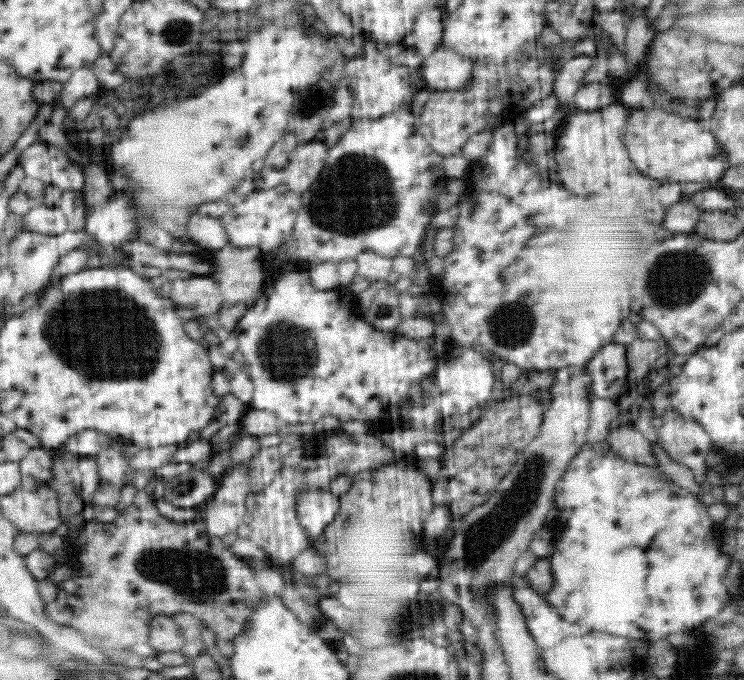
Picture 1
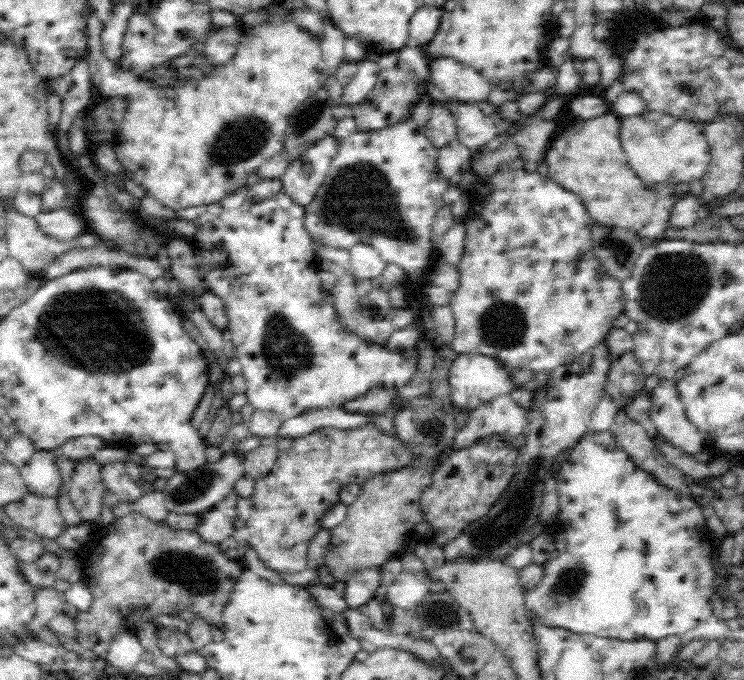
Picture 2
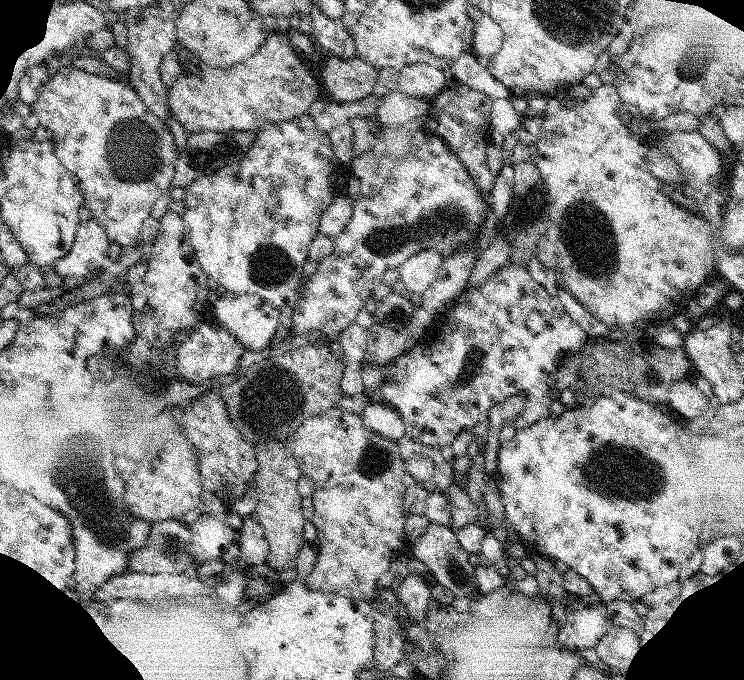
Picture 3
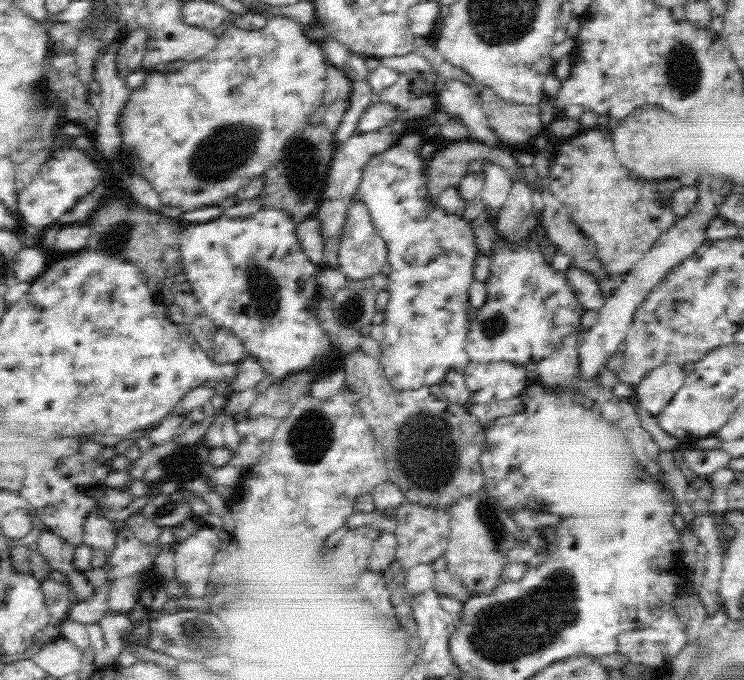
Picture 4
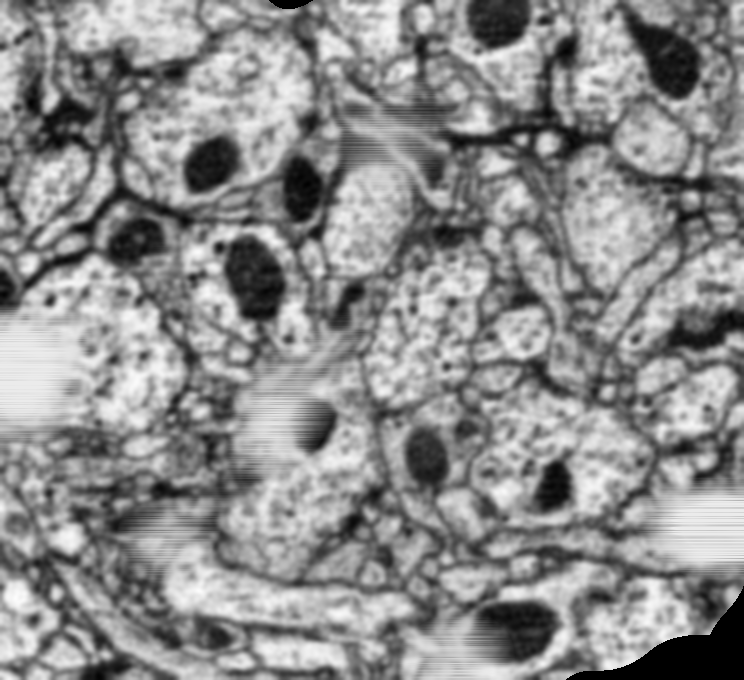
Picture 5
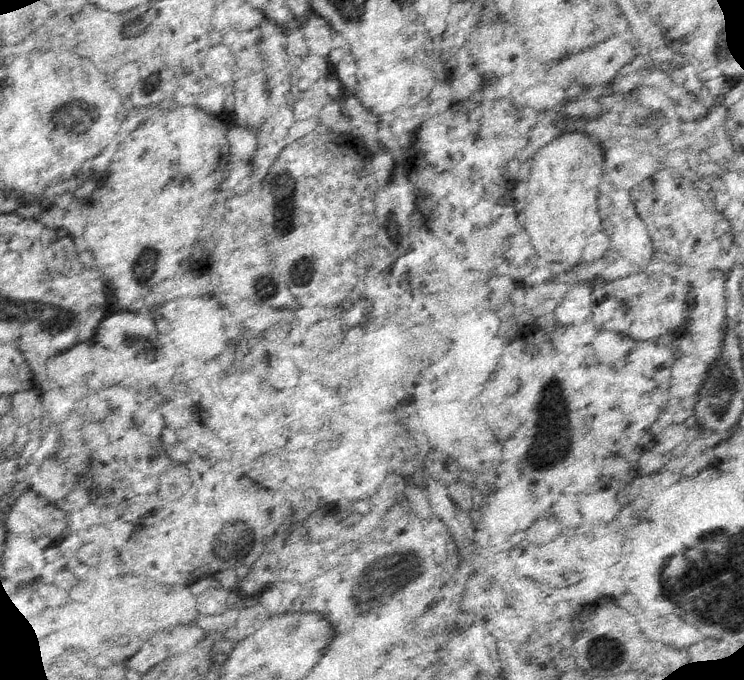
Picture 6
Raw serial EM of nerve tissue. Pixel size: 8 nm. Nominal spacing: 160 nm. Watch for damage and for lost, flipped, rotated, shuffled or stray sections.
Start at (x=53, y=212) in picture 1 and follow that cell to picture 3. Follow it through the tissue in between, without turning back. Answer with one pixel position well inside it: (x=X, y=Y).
(x=686, y=402)

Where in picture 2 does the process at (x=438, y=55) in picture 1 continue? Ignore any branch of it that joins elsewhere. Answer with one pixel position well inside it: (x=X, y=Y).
(x=456, y=80)

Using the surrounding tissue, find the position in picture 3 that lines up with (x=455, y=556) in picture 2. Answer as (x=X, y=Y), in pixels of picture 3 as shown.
(x=191, y=486)

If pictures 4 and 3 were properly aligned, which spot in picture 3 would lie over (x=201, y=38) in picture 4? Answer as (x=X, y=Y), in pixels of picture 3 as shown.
(x=670, y=163)

